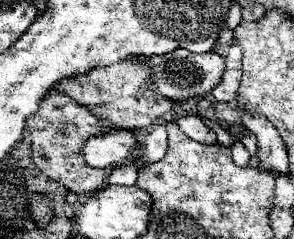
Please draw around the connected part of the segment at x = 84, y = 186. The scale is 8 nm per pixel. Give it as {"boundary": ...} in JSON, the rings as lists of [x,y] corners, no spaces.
{"boundary":[[[47,92],[43,96],[43,102],[39,104],[37,112],[29,116],[27,130],[31,132],[31,152],[35,166],[51,180],[63,184],[65,188],[77,192],[77,194],[89,194],[93,190],[99,190],[107,180],[107,170],[91,168],[83,164],[83,156],[79,156],[79,144],[87,140],[87,136],[95,136],[99,132],[109,132],[107,126],[99,124],[87,108],[75,106],[75,102],[69,96],[63,96],[61,92]]]}

